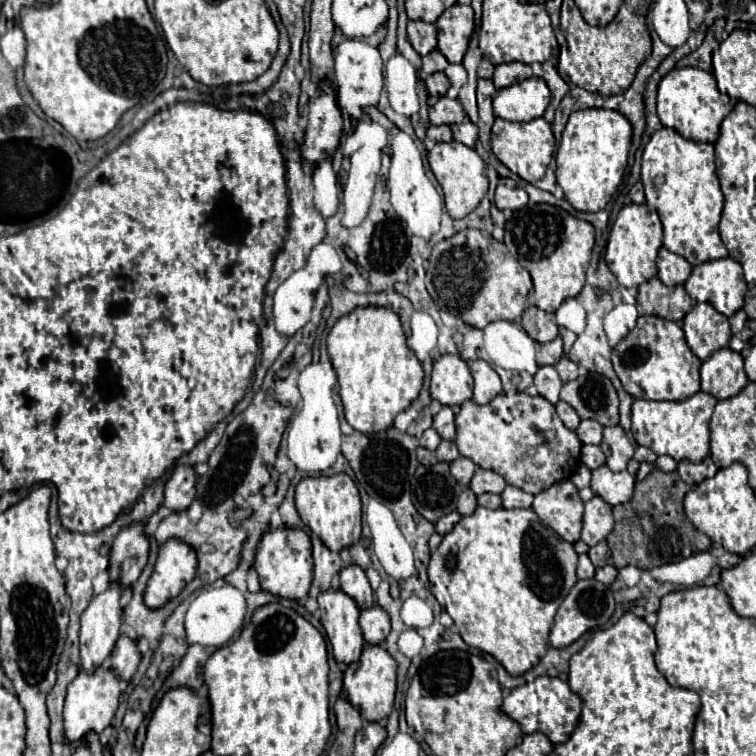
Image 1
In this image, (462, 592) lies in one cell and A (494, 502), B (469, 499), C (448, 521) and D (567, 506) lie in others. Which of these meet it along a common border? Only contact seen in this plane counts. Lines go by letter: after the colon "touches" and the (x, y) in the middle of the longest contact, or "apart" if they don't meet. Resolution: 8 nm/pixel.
A: touches (489, 507)
B: touches (471, 513)
C: touches (453, 527)
D: touches (551, 527)

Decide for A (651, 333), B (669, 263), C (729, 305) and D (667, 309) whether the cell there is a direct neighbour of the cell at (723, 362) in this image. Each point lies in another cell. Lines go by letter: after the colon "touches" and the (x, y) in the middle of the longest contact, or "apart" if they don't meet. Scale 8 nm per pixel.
A: touches (699, 375)
B: apart
C: apart
D: apart

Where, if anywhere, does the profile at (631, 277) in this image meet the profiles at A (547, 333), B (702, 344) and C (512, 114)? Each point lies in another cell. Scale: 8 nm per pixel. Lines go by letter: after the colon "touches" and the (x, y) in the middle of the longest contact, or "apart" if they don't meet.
A: apart
B: apart
C: apart

